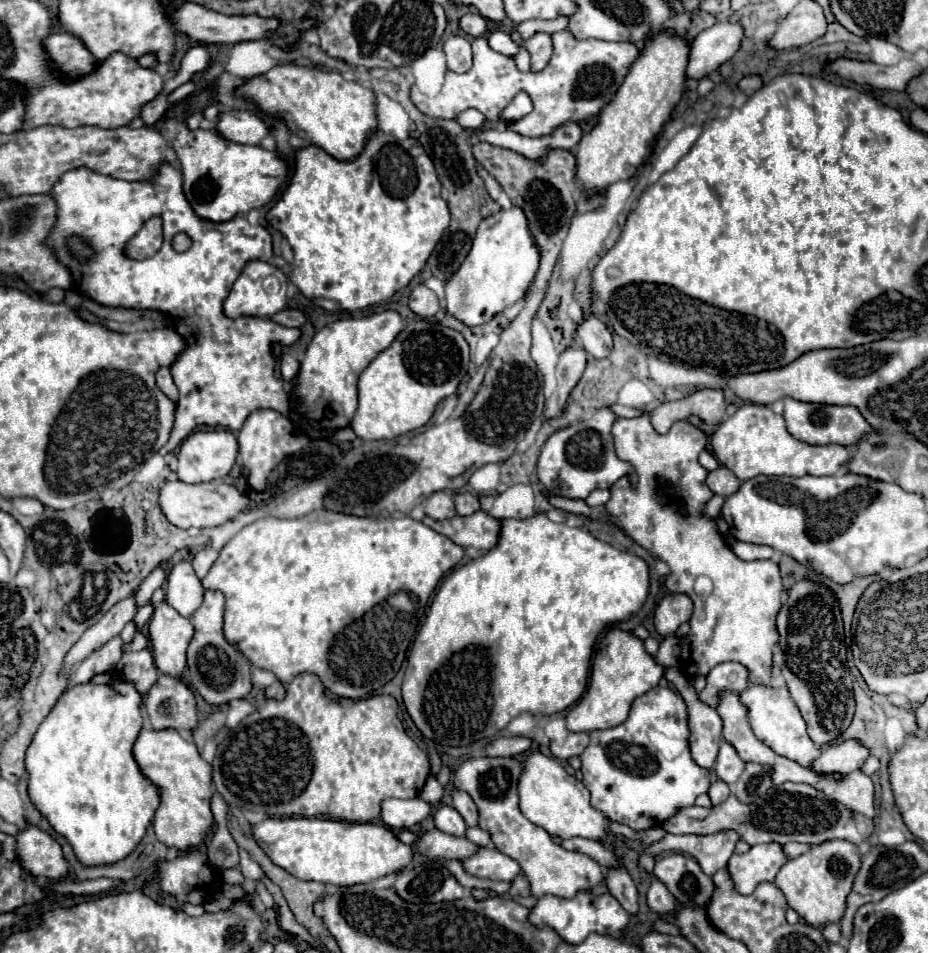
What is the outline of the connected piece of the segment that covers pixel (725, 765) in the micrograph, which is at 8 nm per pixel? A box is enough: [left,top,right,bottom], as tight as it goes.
[715,742,745,784]

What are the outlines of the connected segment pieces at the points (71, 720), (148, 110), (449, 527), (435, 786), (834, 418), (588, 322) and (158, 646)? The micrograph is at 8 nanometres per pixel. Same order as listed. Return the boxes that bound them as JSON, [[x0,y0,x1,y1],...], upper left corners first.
[[27,674,159,866],[141,94,167,126],[423,510,501,550],[425,776,443,802],[785,398,871,446],[577,314,613,360],[149,588,193,678]]

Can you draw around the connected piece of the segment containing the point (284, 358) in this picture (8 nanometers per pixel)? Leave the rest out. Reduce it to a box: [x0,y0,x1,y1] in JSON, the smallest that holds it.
[281,352,299,382]

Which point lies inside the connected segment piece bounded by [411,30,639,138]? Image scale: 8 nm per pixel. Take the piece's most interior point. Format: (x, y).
(582, 76)

